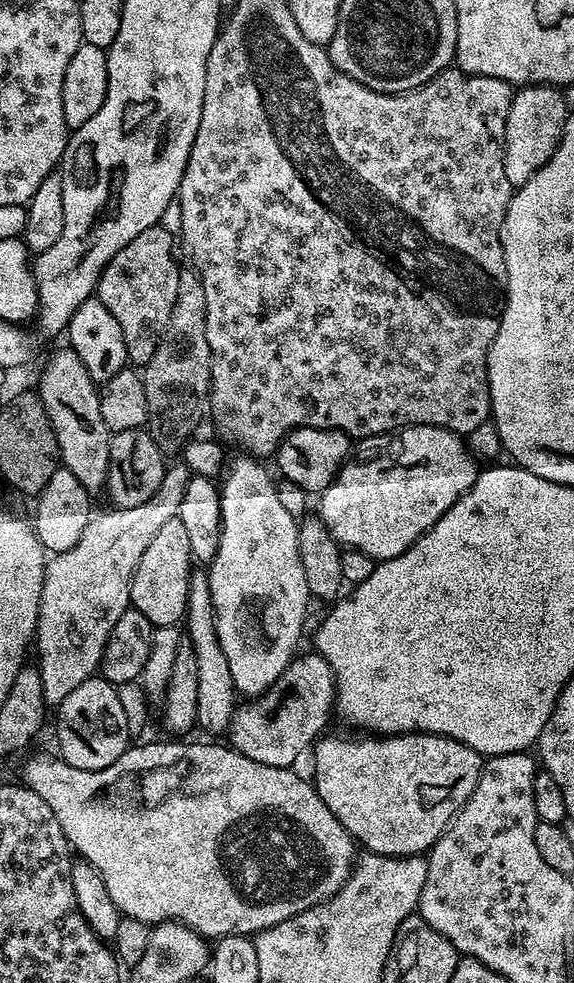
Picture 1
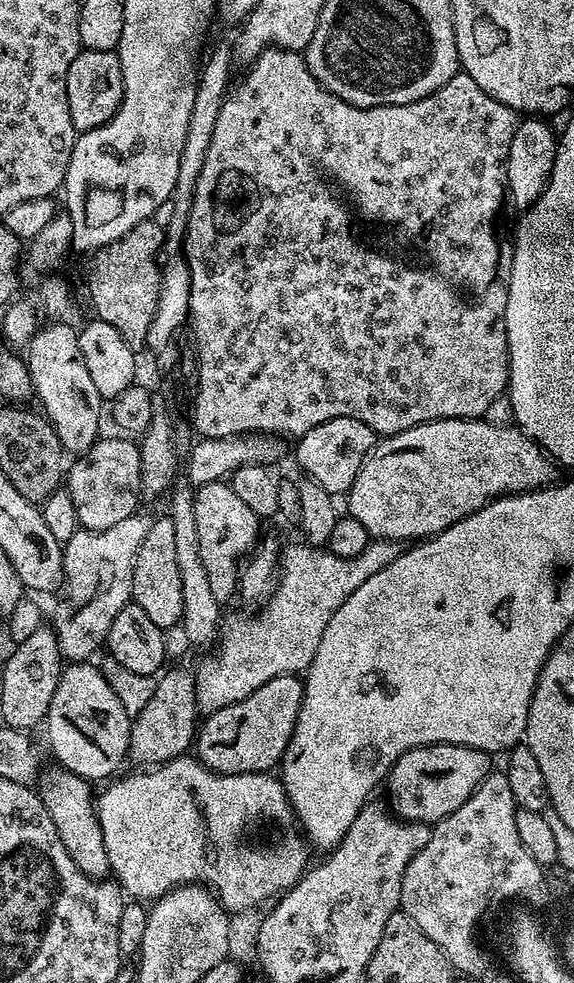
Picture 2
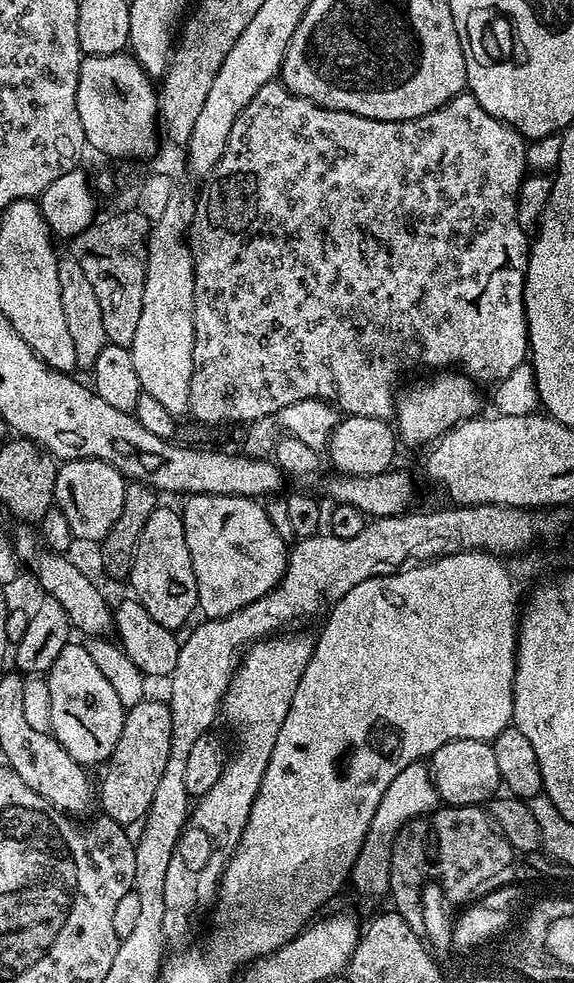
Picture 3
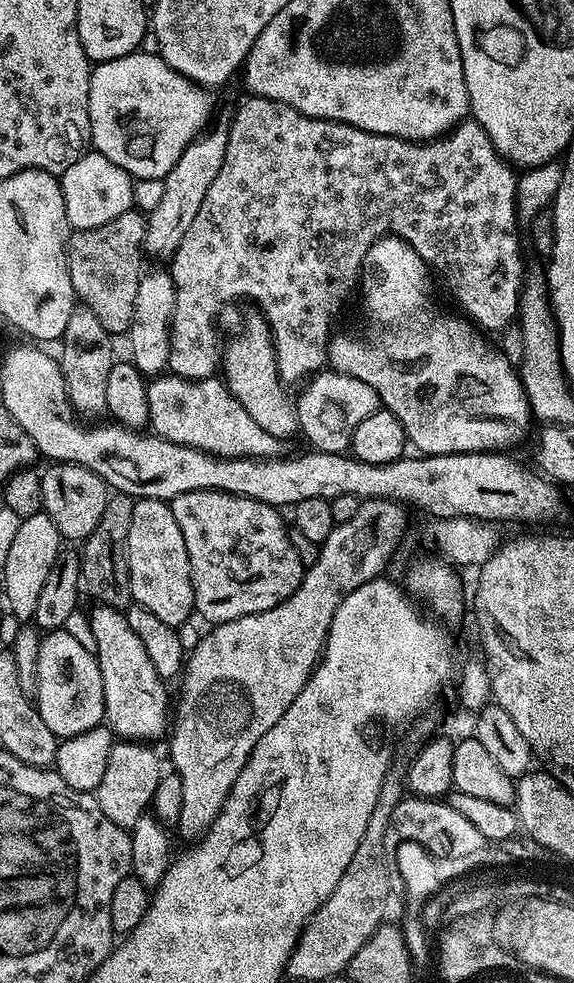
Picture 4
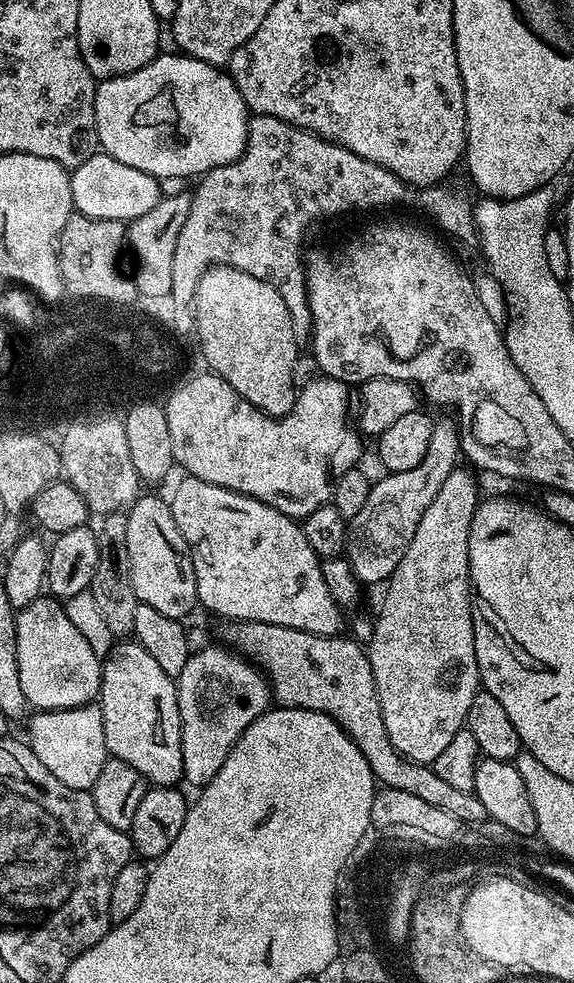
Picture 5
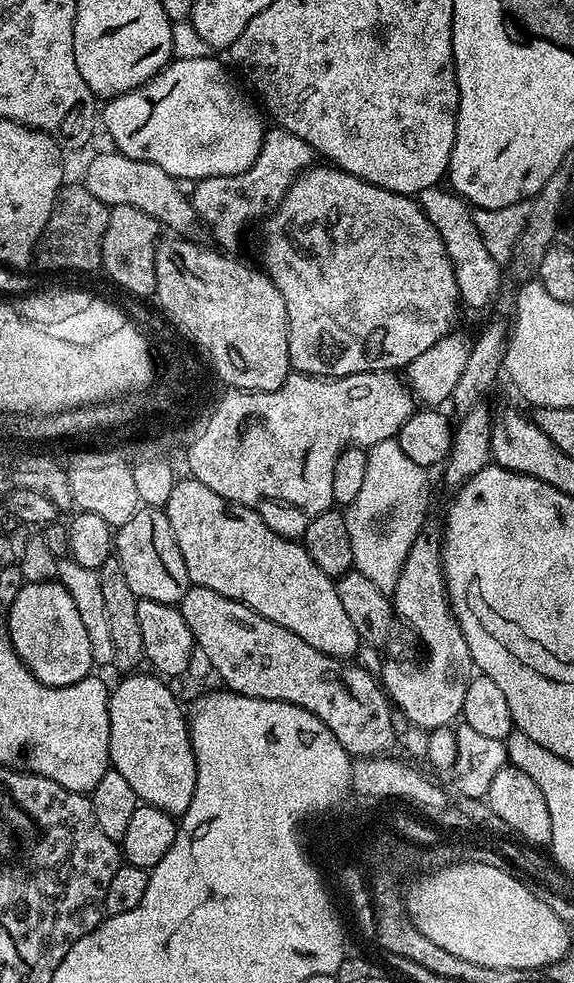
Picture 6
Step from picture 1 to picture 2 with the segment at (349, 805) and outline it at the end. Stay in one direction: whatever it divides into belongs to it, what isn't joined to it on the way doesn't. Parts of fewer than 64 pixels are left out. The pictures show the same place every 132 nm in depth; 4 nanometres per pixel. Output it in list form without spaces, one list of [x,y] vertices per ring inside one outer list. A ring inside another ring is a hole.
[[[431,744],[402,754],[402,758],[394,762],[386,781],[386,789],[388,788],[388,796],[392,799],[391,807],[395,815],[414,824],[436,825],[439,820],[458,810],[462,802],[466,802],[476,793],[480,783],[488,777],[490,771],[488,760],[490,760],[489,753],[477,748],[468,748],[465,744]]]

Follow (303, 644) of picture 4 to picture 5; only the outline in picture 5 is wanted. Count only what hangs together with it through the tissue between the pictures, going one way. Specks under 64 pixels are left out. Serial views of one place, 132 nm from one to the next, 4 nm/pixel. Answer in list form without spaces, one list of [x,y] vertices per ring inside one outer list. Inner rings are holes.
[[[437,419],[433,423],[426,458],[414,470],[388,472],[373,483],[370,498],[366,498],[361,512],[354,514],[348,524],[346,559],[361,585],[376,584],[379,580],[381,583],[394,574],[398,562],[402,562],[402,554],[406,554],[406,546],[410,546],[410,538],[414,538],[414,530],[418,530],[418,522],[422,522],[422,514],[426,514],[426,506],[434,502],[438,486],[458,467],[462,456],[460,433],[449,420]],[[216,647],[191,653],[186,666],[182,666],[182,674],[175,677],[182,726],[183,783],[193,784],[196,790],[211,782],[246,726],[269,711],[273,703],[268,678],[255,664],[231,647]]]

